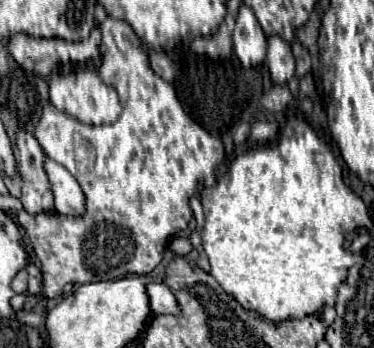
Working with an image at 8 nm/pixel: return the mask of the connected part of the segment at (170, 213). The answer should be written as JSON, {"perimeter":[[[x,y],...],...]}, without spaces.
{"perimeter":[[[107,17],[101,23],[101,69],[99,75],[107,85],[113,85],[119,93],[123,111],[115,123],[109,125],[85,125],[67,113],[47,103],[41,111],[41,119],[35,127],[35,137],[41,143],[45,155],[61,163],[83,187],[87,197],[87,211],[83,217],[49,217],[31,215],[19,211],[17,223],[25,229],[37,261],[43,273],[43,293],[49,299],[59,297],[67,283],[95,283],[111,281],[125,275],[151,273],[165,249],[169,239],[187,229],[193,218],[189,199],[195,195],[199,183],[213,186],[216,182],[215,169],[225,159],[223,141],[211,137],[201,125],[197,125],[177,101],[175,89],[161,79],[149,65],[149,57],[141,47],[139,37],[129,23]]]}

